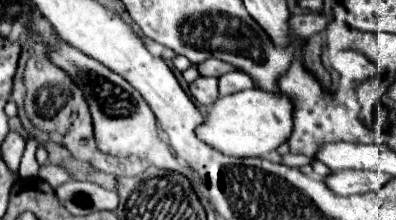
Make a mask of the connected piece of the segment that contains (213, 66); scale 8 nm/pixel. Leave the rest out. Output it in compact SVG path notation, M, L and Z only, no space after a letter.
M210 58L202 64L198 64L198 70L202 76L214 76L214 78L220 78L222 74L228 74L228 72L234 72L236 68L232 64L226 64L226 62L220 62L216 58Z

